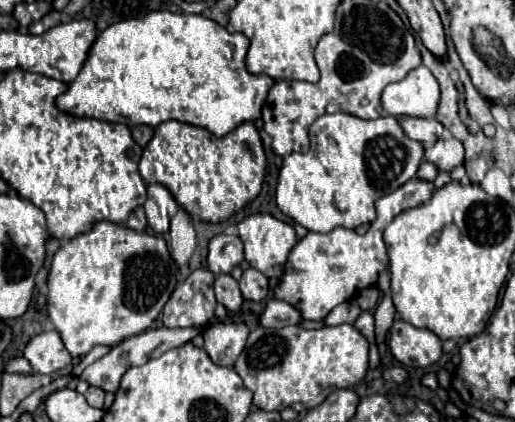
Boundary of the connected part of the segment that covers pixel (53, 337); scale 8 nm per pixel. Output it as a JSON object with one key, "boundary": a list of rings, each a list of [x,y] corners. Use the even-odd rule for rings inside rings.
{"boundary":[[[43,331],[31,337],[31,341],[23,349],[23,355],[31,363],[33,371],[41,375],[51,375],[71,365],[71,355],[63,347],[57,331]]]}

